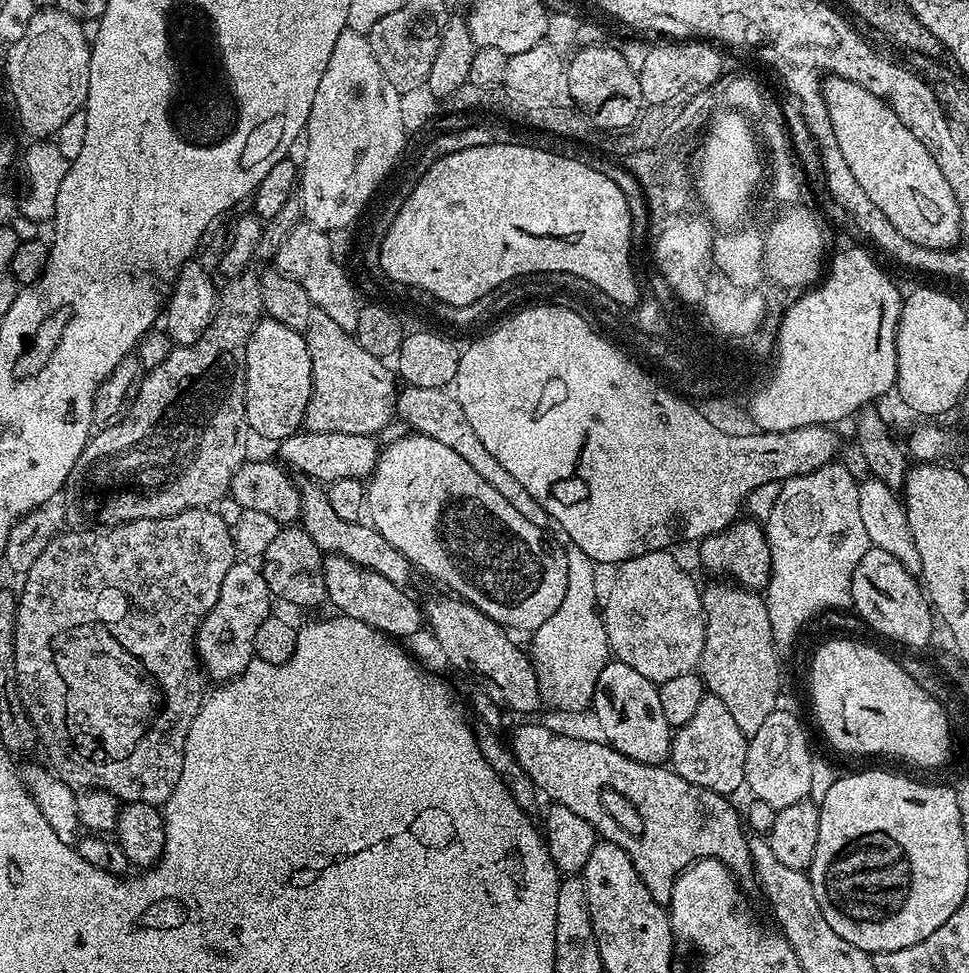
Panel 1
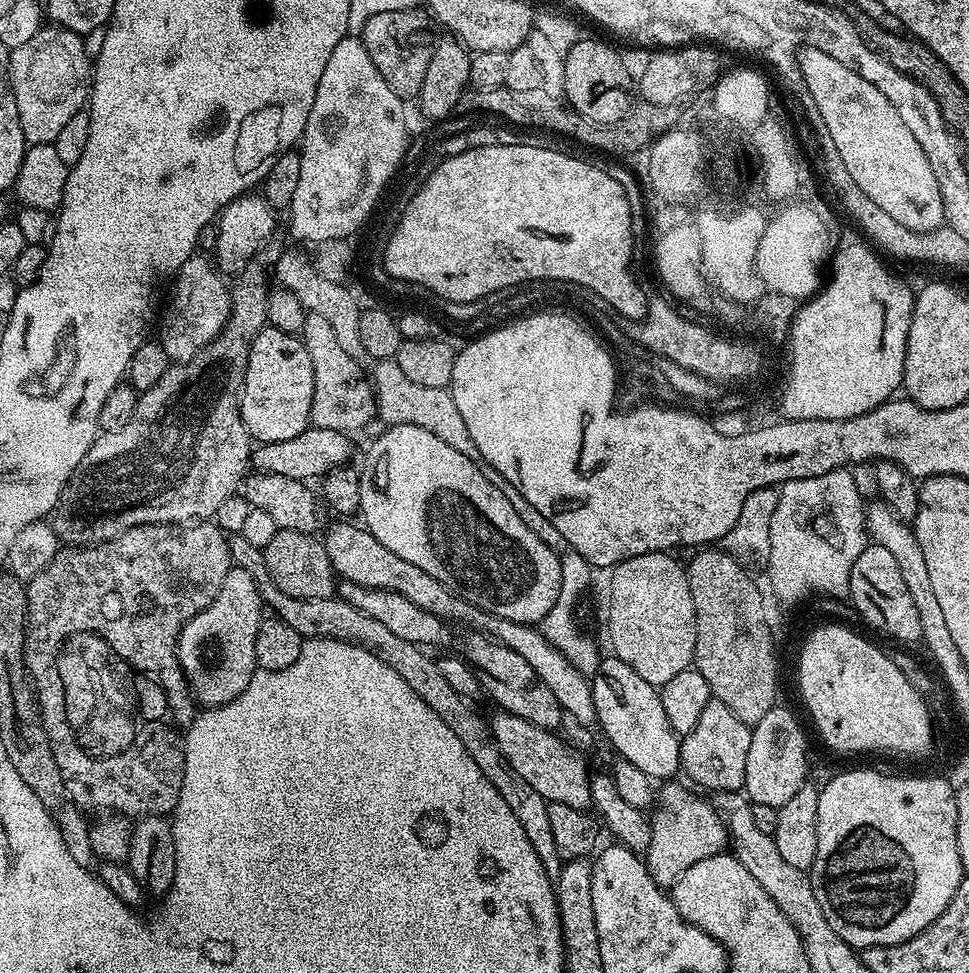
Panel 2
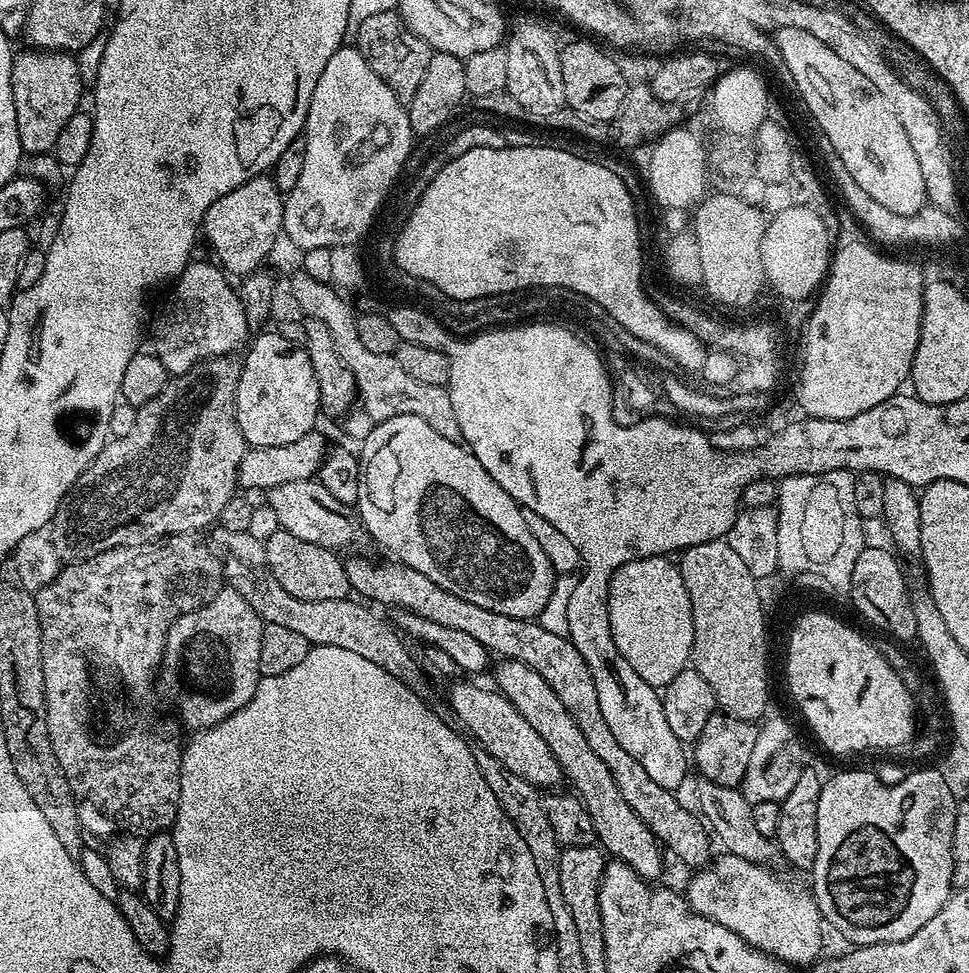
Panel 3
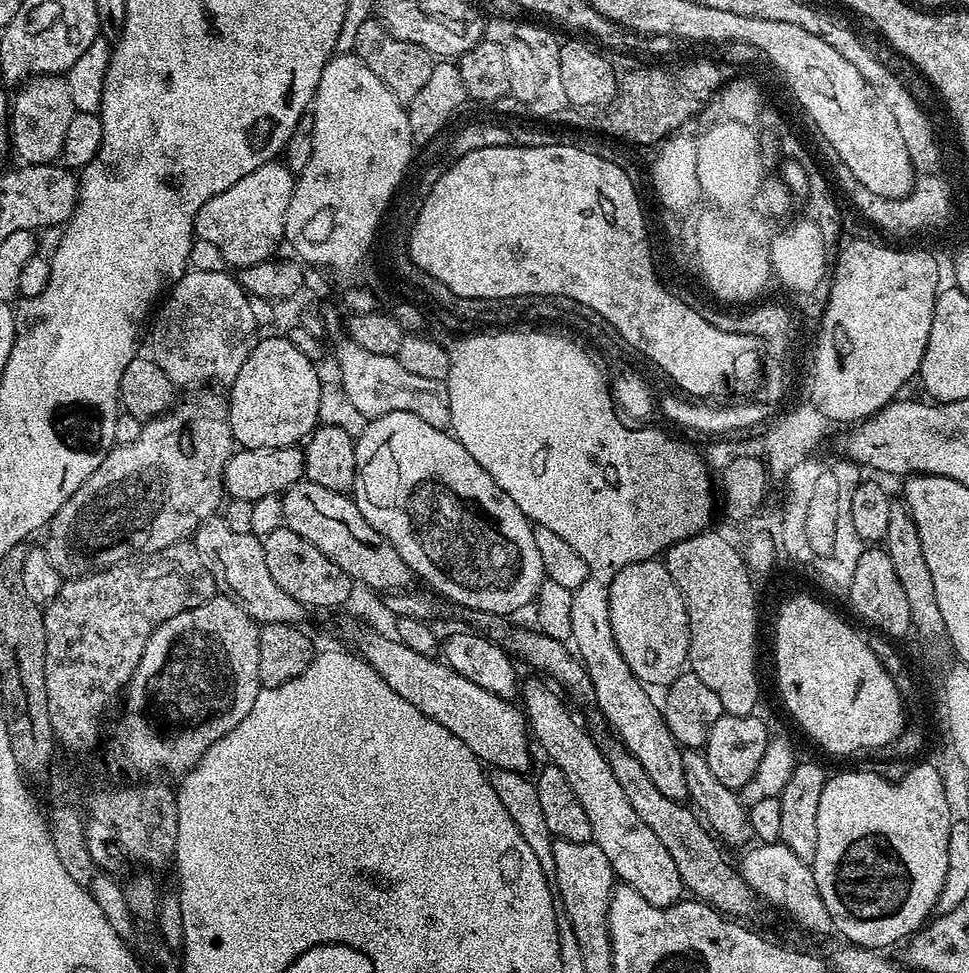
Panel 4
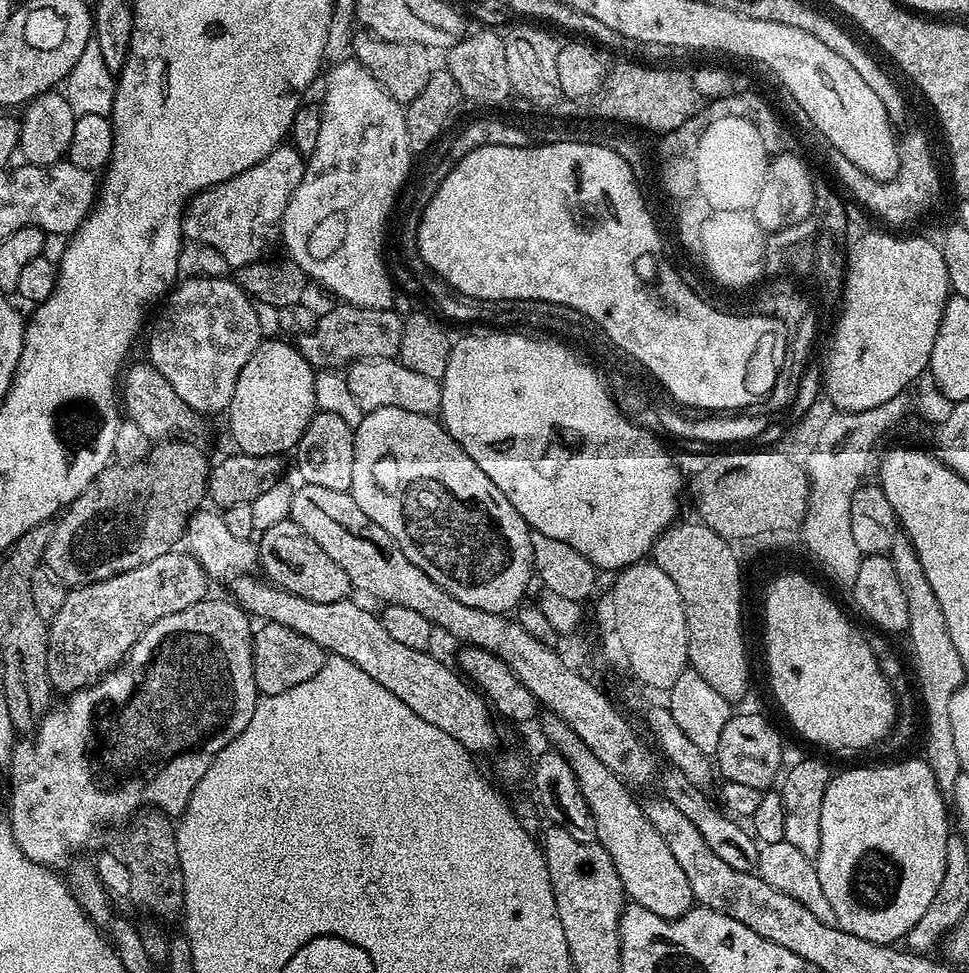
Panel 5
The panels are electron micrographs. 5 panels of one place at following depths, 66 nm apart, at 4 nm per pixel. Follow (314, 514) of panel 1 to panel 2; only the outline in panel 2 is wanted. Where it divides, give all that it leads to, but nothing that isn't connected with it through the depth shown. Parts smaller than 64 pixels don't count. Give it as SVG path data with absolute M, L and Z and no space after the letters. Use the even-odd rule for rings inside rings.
M352 522L338 523L342 524L330 525L328 533L323 533L322 539L326 554L330 554L332 569L341 581L357 584L358 586L366 586L367 588L377 588L383 592L397 592L398 594L402 594L402 598L410 598L410 602L414 602L414 606L422 606L422 610L430 610L430 614L434 614L439 620L447 622L449 625L457 626L456 624L465 624L466 627L472 628L468 630L471 630L473 633L489 636L491 640L497 640L498 643L505 644L510 650L518 650L518 654L522 654L522 658L526 658L526 662L530 662L530 666L534 666L534 674L538 674L542 678L542 682L546 682L546 686L550 686L550 694L554 694L554 698L558 698L561 709L567 715L569 712L580 724L590 724L590 726L596 724L594 694L592 693L589 677L577 670L540 633L539 627L531 624L523 624L522 622L510 622L510 618L498 618L494 613L474 606L469 600L457 596L445 584L438 582L438 578L430 578L430 574L426 574L426 570L422 570L419 566L414 566L414 562L406 562L406 558L398 558L398 554L394 554L394 550L386 550L386 546L382 546L382 542L378 542L378 538L374 538L374 534L370 534L368 529L359 523L356 523L357 525L348 524Z

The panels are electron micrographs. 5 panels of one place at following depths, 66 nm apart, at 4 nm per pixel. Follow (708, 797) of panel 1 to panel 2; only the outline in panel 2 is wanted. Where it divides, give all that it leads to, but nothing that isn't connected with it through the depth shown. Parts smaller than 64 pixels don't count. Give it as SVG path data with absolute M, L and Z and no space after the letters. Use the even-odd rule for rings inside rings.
M503 710L497 713L497 716L490 720L492 737L514 774L530 782L530 786L534 786L534 790L538 790L538 794L542 794L542 798L549 804L565 804L587 809L592 803L592 781L583 754L575 752L566 741L559 740L555 731L534 726L526 722L526 718L518 718ZM668 782L659 789L658 803L651 813L652 837L646 853L648 872L654 882L671 886L694 862L713 856L729 847L728 827L707 799L699 800L677 782Z

